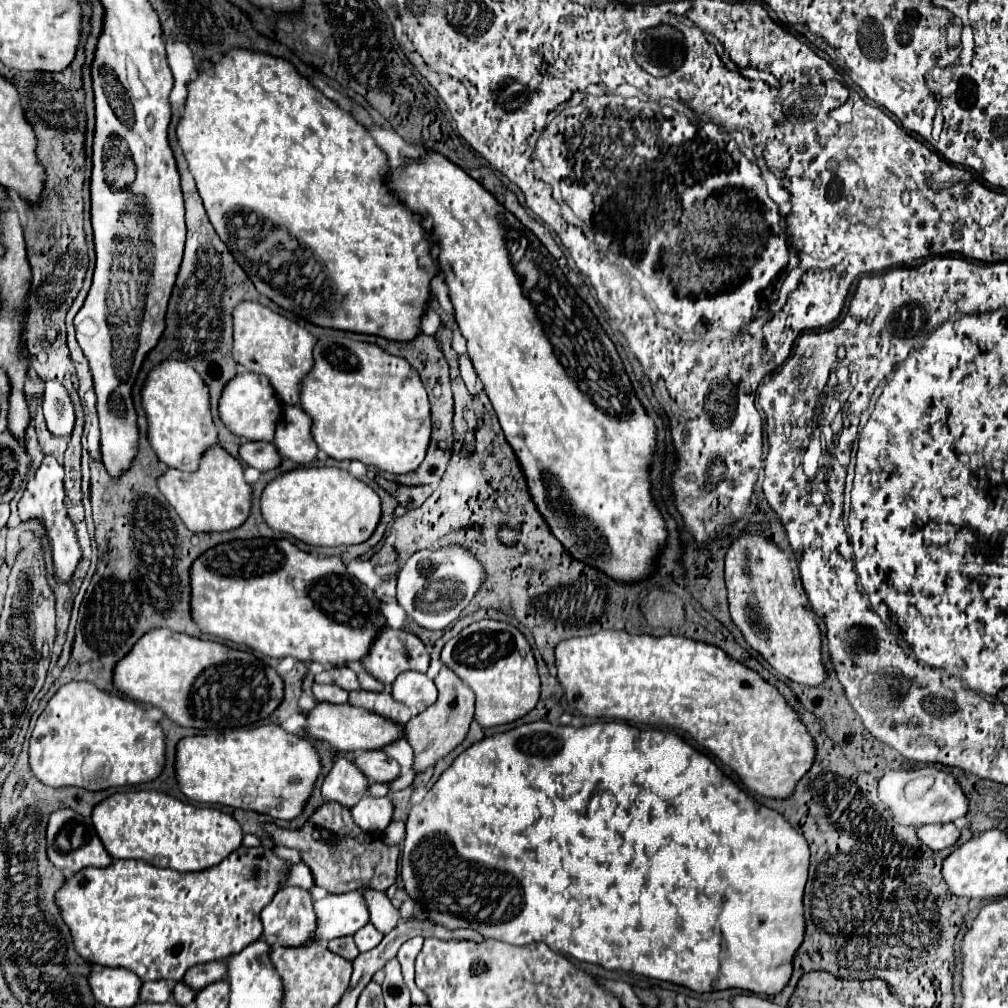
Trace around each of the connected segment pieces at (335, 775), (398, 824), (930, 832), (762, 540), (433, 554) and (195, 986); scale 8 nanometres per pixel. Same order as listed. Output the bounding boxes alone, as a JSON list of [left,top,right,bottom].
[[323,759,369,807],[383,820,405,845],[917,823,959,851],[725,535,827,687],[397,547,485,629],[183,959,227,991]]

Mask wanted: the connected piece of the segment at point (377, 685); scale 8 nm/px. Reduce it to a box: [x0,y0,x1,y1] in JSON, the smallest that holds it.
[359,673,383,691]

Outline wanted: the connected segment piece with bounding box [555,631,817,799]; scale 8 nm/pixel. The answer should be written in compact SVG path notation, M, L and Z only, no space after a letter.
M599 631L597 635L559 643L555 649L555 667L571 709L591 719L631 721L689 733L701 747L709 749L727 767L739 773L743 785L751 793L789 799L795 783L799 783L813 765L817 745L787 699L757 671L731 659L715 645L679 635L649 637L629 635L625 631Z

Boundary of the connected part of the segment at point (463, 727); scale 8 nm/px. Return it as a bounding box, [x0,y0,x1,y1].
[405,667,475,773]

